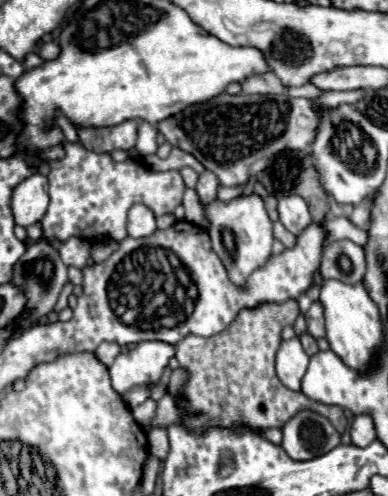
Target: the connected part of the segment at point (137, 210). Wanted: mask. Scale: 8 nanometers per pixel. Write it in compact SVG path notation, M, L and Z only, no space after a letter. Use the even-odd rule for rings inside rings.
M134 204L128 212L128 236L132 238L144 238L156 232L156 222L154 222L154 214L150 208L146 208L144 204Z

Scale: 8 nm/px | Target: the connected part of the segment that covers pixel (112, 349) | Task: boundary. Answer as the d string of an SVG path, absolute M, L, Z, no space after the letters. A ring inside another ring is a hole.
M102 342L102 344L98 346L98 350L96 350L98 360L100 360L102 364L106 364L106 366L110 366L112 360L114 360L118 354L120 354L120 346L118 346L118 344L110 344L110 342Z

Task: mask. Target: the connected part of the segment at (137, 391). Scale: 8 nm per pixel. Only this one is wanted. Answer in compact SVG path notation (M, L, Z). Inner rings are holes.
M151 386L137 387L123 395L126 404L132 409L150 397Z

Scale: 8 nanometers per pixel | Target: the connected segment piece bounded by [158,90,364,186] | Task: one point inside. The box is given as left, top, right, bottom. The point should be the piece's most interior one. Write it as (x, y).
(229, 134)

